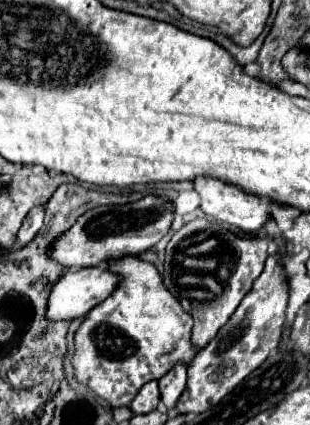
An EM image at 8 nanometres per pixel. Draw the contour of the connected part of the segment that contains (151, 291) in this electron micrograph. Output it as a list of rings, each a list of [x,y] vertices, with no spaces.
[[[123,255],[119,259],[101,263],[99,267],[113,271],[121,279],[115,291],[103,303],[91,309],[89,315],[79,325],[73,345],[73,369],[75,369],[75,379],[79,383],[87,385],[111,407],[123,407],[133,401],[133,397],[147,381],[161,379],[167,373],[167,369],[171,369],[177,361],[189,363],[195,357],[197,351],[195,347],[191,347],[193,319],[183,311],[179,301],[167,291],[159,271],[149,261],[143,261],[135,255]]]

